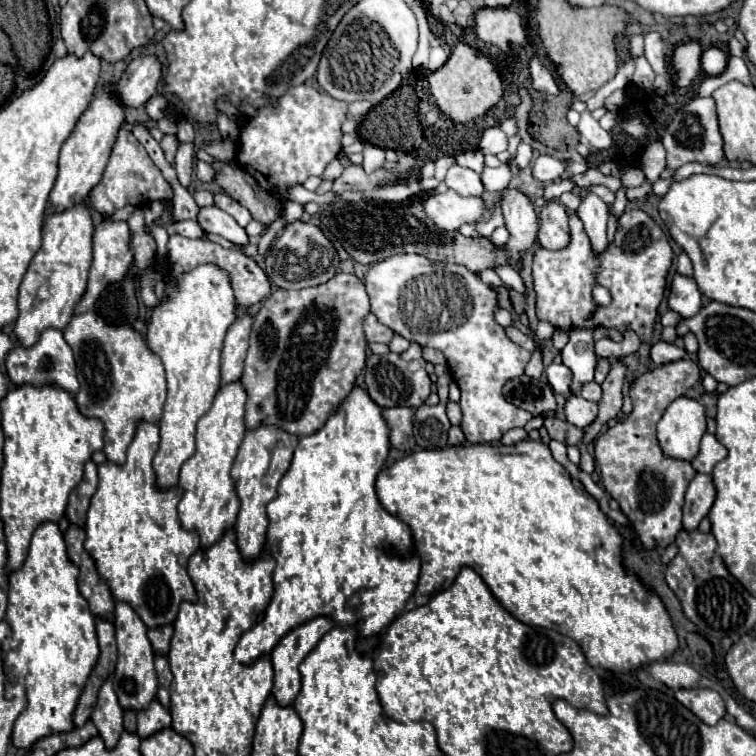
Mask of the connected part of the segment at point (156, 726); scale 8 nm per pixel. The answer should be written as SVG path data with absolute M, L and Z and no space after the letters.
M153 701L149 709L137 715L137 735L141 739L151 737L151 733L159 733L159 729L167 729L167 727L171 727L171 715L157 701Z

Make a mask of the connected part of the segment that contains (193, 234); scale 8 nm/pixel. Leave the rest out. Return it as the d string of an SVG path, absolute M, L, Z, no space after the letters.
M185 220L173 223L167 227L167 225L163 225L165 229L167 229L167 233L169 236L173 234L180 234L185 237L190 237L193 239L201 238L204 236L204 232L196 221Z

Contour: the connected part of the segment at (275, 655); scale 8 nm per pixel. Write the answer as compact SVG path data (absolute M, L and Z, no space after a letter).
M317 617L299 625L291 633L287 633L271 653L271 663L275 671L275 687L273 697L279 705L291 705L297 693L301 691L301 661L315 649L321 637L331 631L335 623L329 617Z

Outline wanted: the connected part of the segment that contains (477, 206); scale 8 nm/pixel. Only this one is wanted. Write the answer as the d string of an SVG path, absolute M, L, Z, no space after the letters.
M455 191L443 195L431 195L423 201L423 211L443 231L457 231L465 223L481 219L487 205L481 197L461 197Z

